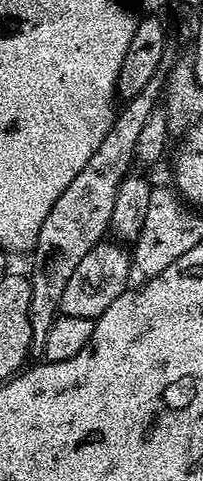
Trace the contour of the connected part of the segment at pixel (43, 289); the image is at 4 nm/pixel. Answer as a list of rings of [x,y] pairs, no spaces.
[[[165,64],[159,66],[153,77],[147,80],[143,91],[126,101],[124,105],[126,107],[116,113],[112,128],[100,142],[94,156],[91,156],[82,172],[79,172],[78,176],[71,180],[71,184],[63,190],[62,196],[59,196],[48,212],[47,219],[43,220],[33,249],[33,268],[31,272],[29,271],[32,284],[31,305],[28,309],[32,332],[29,346],[37,346],[37,350],[46,348],[47,334],[54,320],[59,316],[63,289],[67,286],[67,280],[79,266],[79,261],[83,260],[91,248],[97,246],[108,233],[119,184],[132,169],[135,146],[141,129],[158,109],[164,97],[169,69],[170,67]]]

